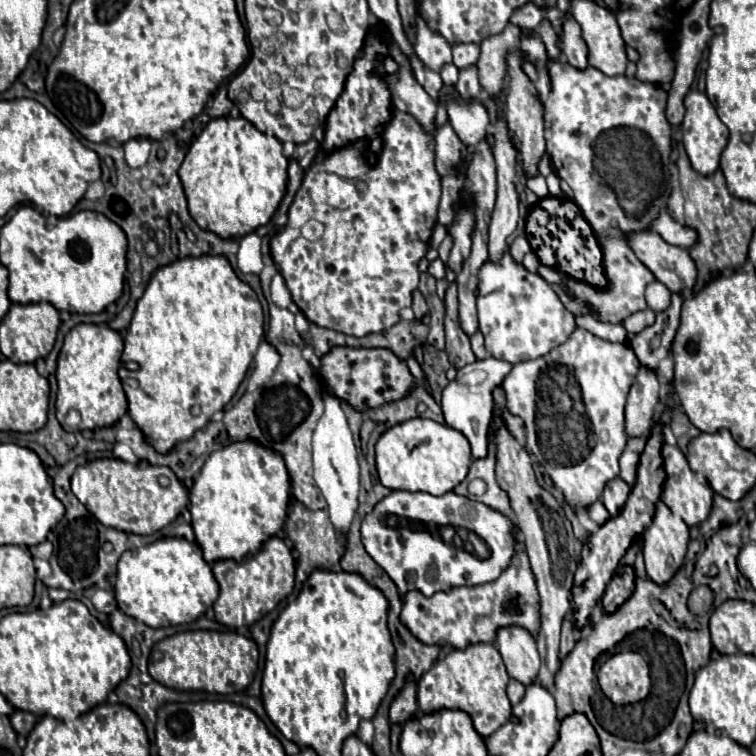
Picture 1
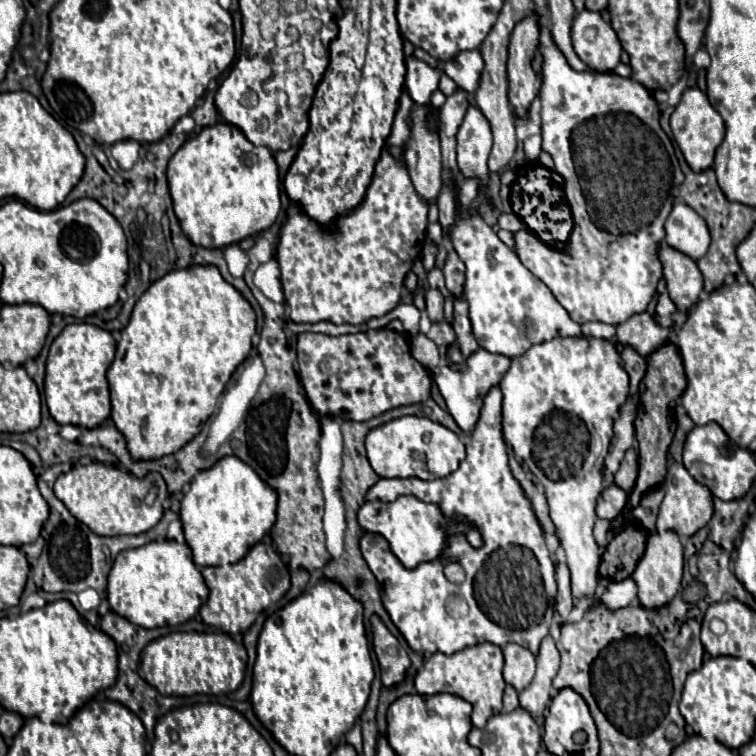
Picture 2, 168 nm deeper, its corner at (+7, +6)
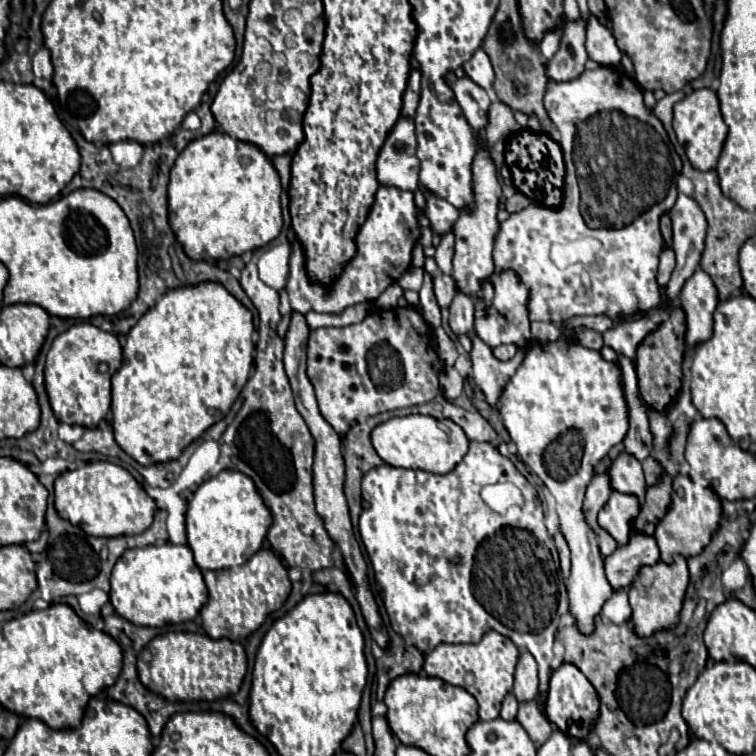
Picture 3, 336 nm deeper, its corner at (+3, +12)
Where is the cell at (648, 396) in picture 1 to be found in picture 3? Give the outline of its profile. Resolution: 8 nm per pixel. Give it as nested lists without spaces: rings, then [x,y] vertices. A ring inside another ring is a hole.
[[[602,472],[598,476],[592,478],[588,490],[586,490],[586,498],[584,498],[584,518],[588,520],[590,528],[594,532],[598,532],[598,522],[596,522],[596,514],[598,510],[606,504],[608,496],[610,496],[610,480],[608,480],[608,472]]]

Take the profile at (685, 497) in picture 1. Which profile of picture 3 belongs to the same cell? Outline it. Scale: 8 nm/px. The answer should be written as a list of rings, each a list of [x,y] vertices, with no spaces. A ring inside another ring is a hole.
[[[678,474],[674,478],[672,486],[674,486],[672,508],[666,512],[666,516],[660,520],[660,524],[656,526],[656,532],[654,532],[654,538],[656,538],[658,548],[660,548],[660,558],[666,564],[672,564],[676,554],[680,554],[684,558],[698,556],[708,546],[712,534],[718,530],[720,512],[722,512],[720,498],[708,488],[702,488],[698,494],[694,490],[694,482],[688,476]]]

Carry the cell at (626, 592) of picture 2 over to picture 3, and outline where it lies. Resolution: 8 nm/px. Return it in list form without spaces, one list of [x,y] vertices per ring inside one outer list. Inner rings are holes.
[[[626,590],[614,592],[614,596],[602,608],[602,618],[610,620],[612,624],[626,624],[630,616],[632,616],[632,608],[628,604]]]

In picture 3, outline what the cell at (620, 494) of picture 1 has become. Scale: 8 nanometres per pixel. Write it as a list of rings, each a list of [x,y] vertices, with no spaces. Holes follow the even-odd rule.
[[[612,492],[604,508],[598,512],[598,524],[618,542],[618,546],[624,546],[632,536],[632,520],[638,512],[640,504],[636,496]]]

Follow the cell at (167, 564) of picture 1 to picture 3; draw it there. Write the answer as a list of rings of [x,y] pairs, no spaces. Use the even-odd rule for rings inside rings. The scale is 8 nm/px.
[[[164,544],[126,550],[112,570],[110,584],[110,602],[116,614],[136,626],[162,628],[194,620],[208,600],[202,572],[196,566],[188,546]]]

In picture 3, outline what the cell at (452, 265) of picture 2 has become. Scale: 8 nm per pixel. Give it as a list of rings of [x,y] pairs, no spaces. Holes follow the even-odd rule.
[[[462,292],[456,294],[450,306],[450,328],[456,336],[470,336],[474,332],[474,300]]]

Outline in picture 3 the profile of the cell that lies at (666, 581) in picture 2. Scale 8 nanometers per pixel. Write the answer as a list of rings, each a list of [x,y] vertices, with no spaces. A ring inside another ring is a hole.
[[[676,556],[674,564],[658,562],[654,566],[644,566],[628,592],[632,608],[630,622],[632,628],[636,628],[636,636],[652,636],[654,632],[660,630],[674,630],[678,626],[686,586],[688,586],[688,566],[686,558],[682,556]]]

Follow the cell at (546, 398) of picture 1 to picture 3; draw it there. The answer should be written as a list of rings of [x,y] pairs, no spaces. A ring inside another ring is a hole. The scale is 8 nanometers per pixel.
[[[576,340],[532,344],[516,374],[504,386],[498,410],[506,432],[518,446],[518,454],[538,474],[556,500],[560,528],[572,550],[568,576],[568,604],[576,626],[584,636],[596,628],[612,586],[604,574],[604,560],[594,530],[582,514],[584,492],[594,476],[594,466],[628,432],[628,408],[622,390],[622,372],[606,362],[600,352],[580,346]]]

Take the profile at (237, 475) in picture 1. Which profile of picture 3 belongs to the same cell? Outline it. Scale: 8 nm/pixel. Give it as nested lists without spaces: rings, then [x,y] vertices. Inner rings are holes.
[[[224,470],[218,476],[202,482],[188,502],[186,530],[188,546],[194,552],[196,566],[200,570],[226,570],[248,562],[262,546],[270,528],[270,510],[264,506],[254,482],[232,470]]]

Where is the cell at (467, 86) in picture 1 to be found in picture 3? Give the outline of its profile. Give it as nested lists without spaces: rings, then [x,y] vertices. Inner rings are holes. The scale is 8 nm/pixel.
[[[450,232],[450,234],[442,236],[442,240],[436,248],[436,254],[434,254],[434,260],[436,260],[442,274],[452,272],[452,256],[454,256],[454,234]]]

